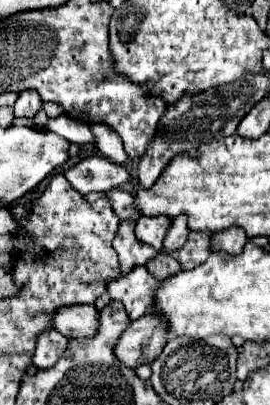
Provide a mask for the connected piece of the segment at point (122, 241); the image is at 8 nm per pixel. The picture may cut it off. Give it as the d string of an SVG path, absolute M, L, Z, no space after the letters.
M122 221L118 235L114 239L114 249L120 259L120 269L124 275L128 275L134 267L144 267L150 259L156 257L156 251L152 247L146 247L144 243L138 243L134 235L134 221Z

